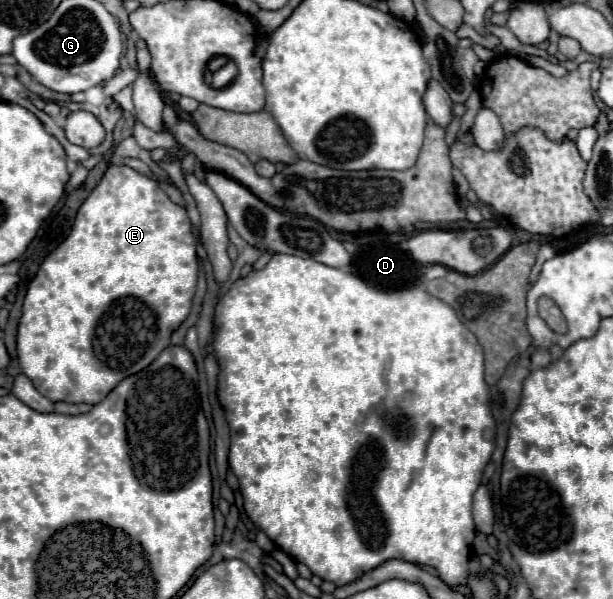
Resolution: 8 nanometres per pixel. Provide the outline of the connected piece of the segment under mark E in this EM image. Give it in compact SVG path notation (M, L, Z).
M111 164L107 172L103 174L99 186L91 192L91 196L81 204L73 230L67 236L67 240L51 252L45 262L41 264L37 276L31 280L27 288L27 296L23 302L23 316L19 320L17 328L17 360L23 370L33 382L33 386L51 402L85 402L85 404L97 404L101 398L105 398L123 378L137 374L139 370L147 368L161 352L169 346L169 338L173 330L179 328L179 324L189 316L191 310L191 298L195 294L197 286L197 252L195 252L195 238L191 232L191 222L187 218L187 210L183 206L173 204L167 194L147 176L135 172L129 166L115 166Z

